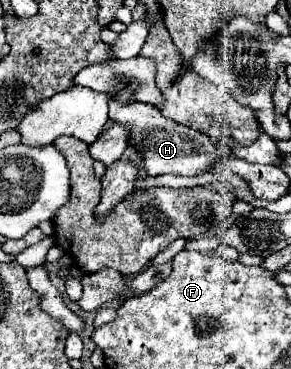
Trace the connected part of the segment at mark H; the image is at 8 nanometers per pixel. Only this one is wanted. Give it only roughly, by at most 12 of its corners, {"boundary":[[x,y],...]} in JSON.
{"boundary":[[109,97],[145,175],[201,175],[213,141],[147,103]]}

